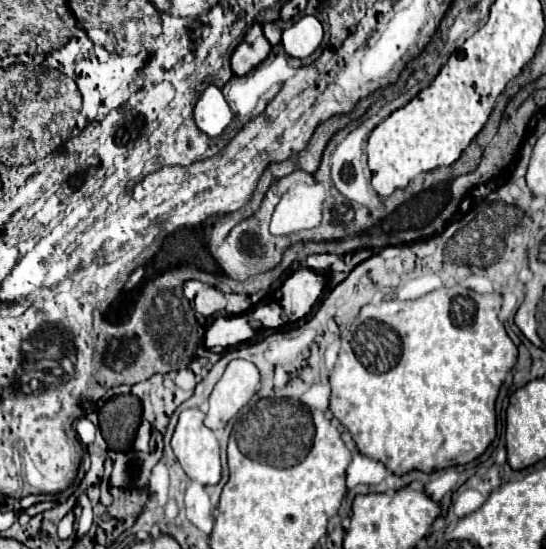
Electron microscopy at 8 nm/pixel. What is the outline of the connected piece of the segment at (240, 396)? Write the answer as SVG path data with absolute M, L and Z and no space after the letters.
M233 360L209 396L205 426L211 430L225 428L225 424L251 400L257 388L259 370L255 364L247 360Z

